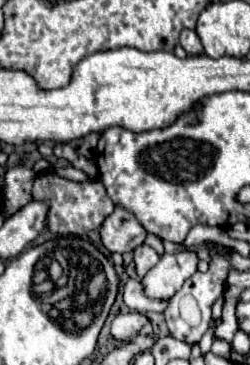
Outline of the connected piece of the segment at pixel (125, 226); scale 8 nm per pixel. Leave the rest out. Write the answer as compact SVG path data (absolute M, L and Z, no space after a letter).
M115 208L115 212L101 226L101 244L109 252L133 252L137 246L145 242L145 228L131 216L131 212L123 208Z

